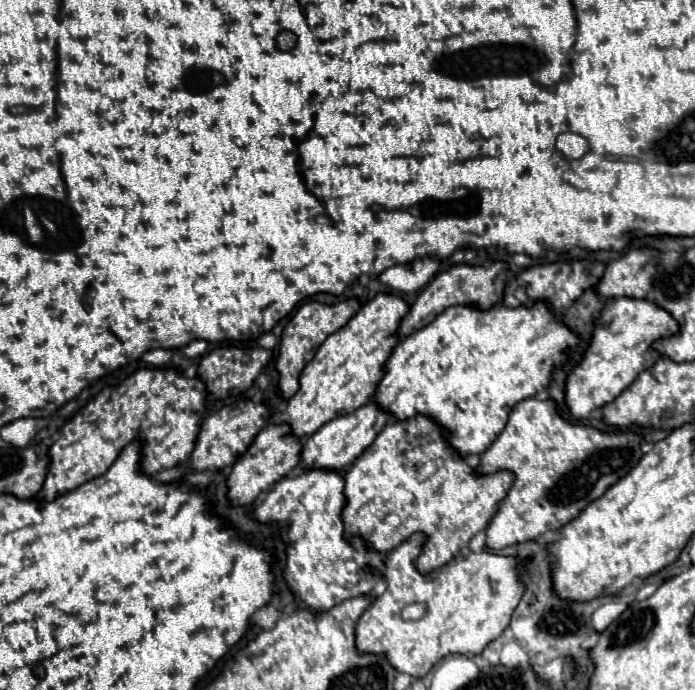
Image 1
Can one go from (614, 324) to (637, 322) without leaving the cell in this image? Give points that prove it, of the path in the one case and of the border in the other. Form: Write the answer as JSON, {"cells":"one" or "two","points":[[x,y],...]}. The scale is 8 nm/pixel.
{"cells":"one","points":[[627,323]]}

